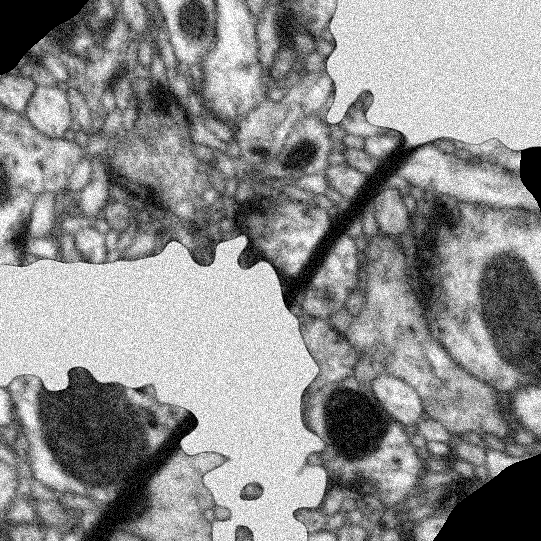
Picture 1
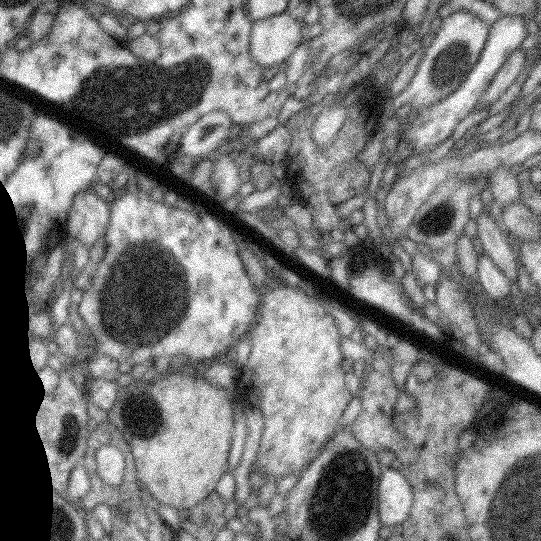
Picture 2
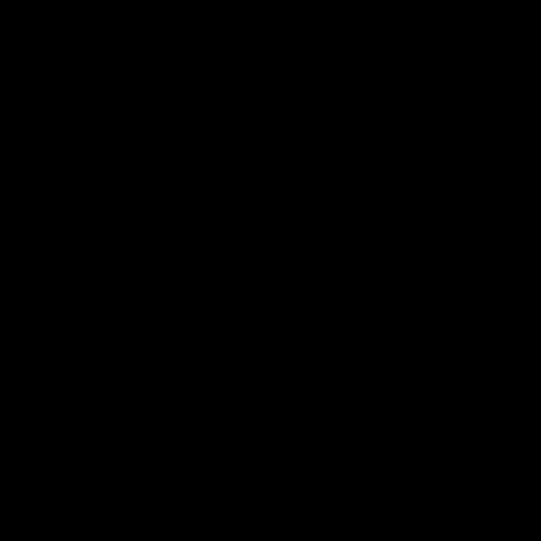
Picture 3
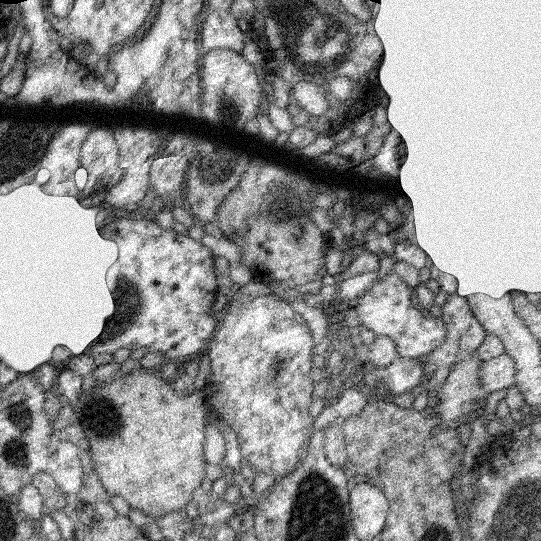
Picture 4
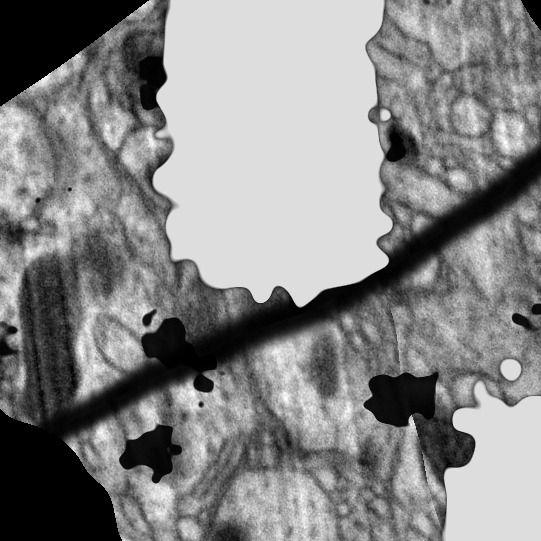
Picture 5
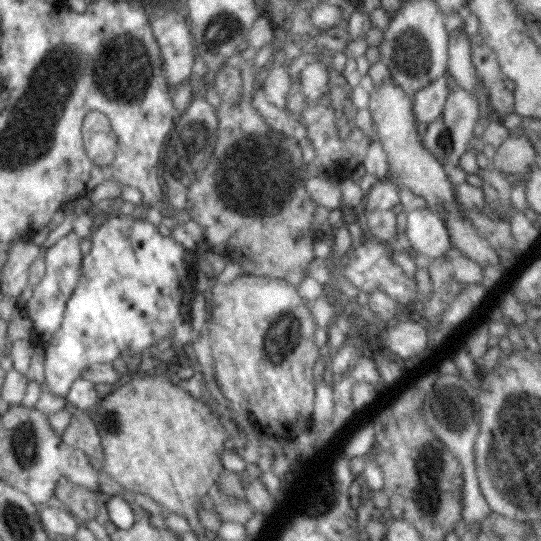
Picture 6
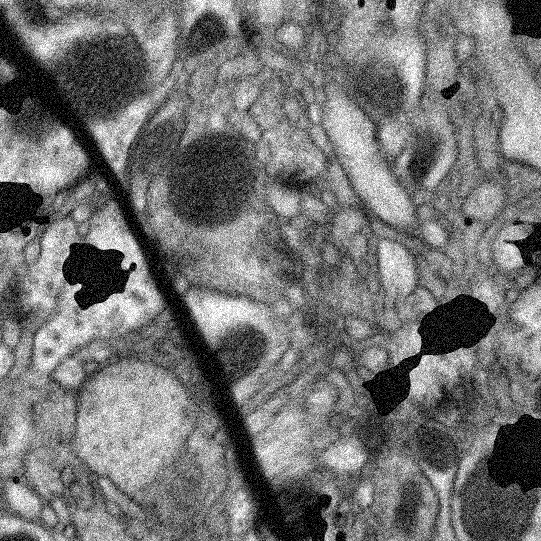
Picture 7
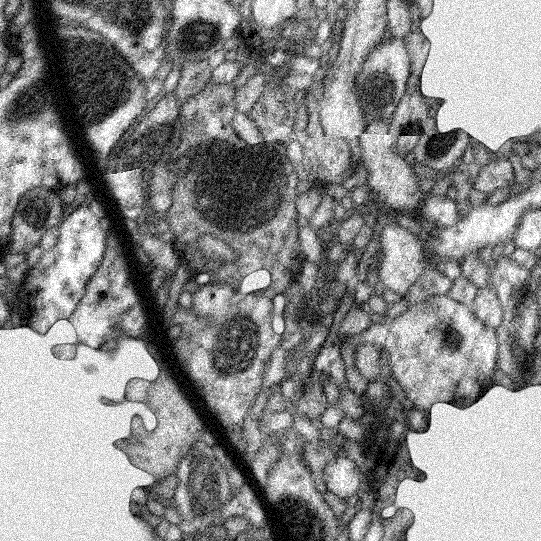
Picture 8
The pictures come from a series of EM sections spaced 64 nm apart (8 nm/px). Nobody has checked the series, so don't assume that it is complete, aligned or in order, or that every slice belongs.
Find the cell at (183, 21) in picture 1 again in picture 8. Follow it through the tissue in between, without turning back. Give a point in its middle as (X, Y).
(380, 84)

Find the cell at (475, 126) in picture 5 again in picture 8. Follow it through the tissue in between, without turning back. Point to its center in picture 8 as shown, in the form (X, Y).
(498, 173)

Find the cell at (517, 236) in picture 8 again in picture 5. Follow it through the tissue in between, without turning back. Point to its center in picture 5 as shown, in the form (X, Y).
(512, 135)

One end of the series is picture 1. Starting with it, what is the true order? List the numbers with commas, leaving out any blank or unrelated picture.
1, 2, 4, 5, 6, 7, 8

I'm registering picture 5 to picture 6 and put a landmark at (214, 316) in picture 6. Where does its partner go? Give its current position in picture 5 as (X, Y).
(255, 374)

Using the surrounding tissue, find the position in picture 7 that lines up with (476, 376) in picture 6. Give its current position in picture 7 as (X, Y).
(461, 426)

